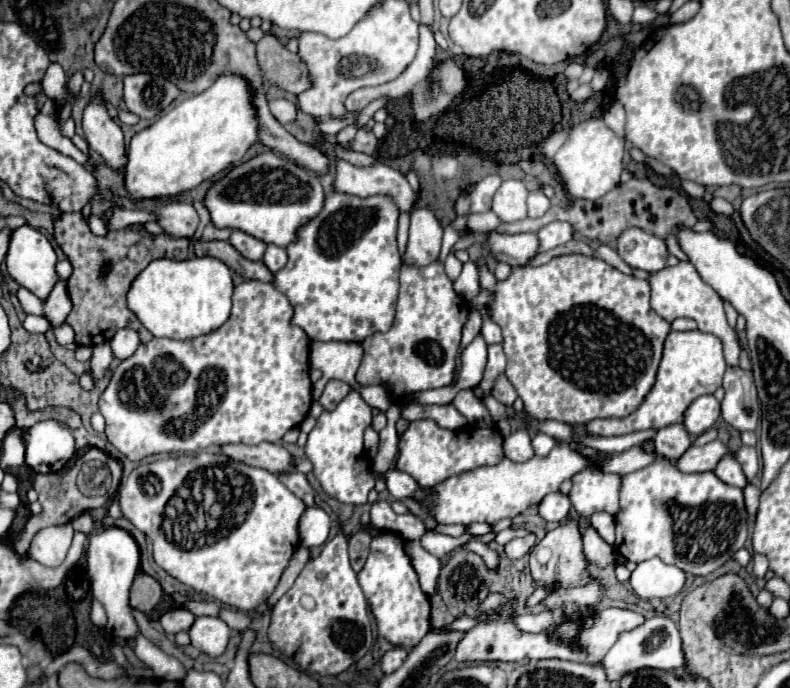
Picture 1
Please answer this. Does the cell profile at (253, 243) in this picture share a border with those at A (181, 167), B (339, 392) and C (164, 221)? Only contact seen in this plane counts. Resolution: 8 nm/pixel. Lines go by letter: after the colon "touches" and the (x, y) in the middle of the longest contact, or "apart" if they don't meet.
A: apart
B: apart
C: apart

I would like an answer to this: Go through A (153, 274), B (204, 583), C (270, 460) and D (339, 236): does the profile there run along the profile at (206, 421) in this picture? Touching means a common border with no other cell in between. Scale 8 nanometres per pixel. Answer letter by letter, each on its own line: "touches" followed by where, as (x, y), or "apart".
A: touches (204, 333)
B: touches (142, 461)
C: touches (250, 445)
D: touches (293, 311)

